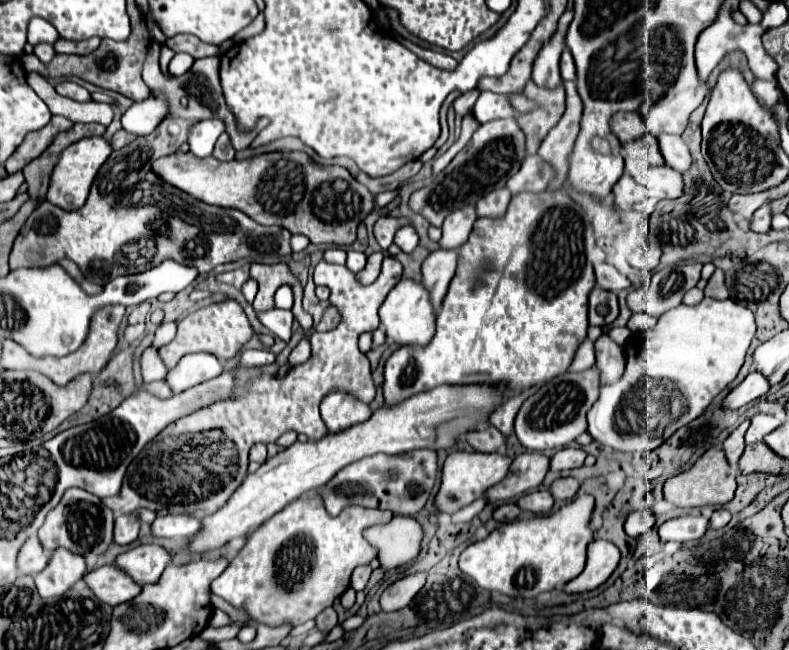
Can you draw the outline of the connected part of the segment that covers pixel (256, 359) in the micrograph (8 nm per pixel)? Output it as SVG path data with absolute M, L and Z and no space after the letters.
M245 350L245 352L241 352L241 362L247 366L265 366L265 364L273 362L273 354L269 360L269 352L265 352L265 350Z

